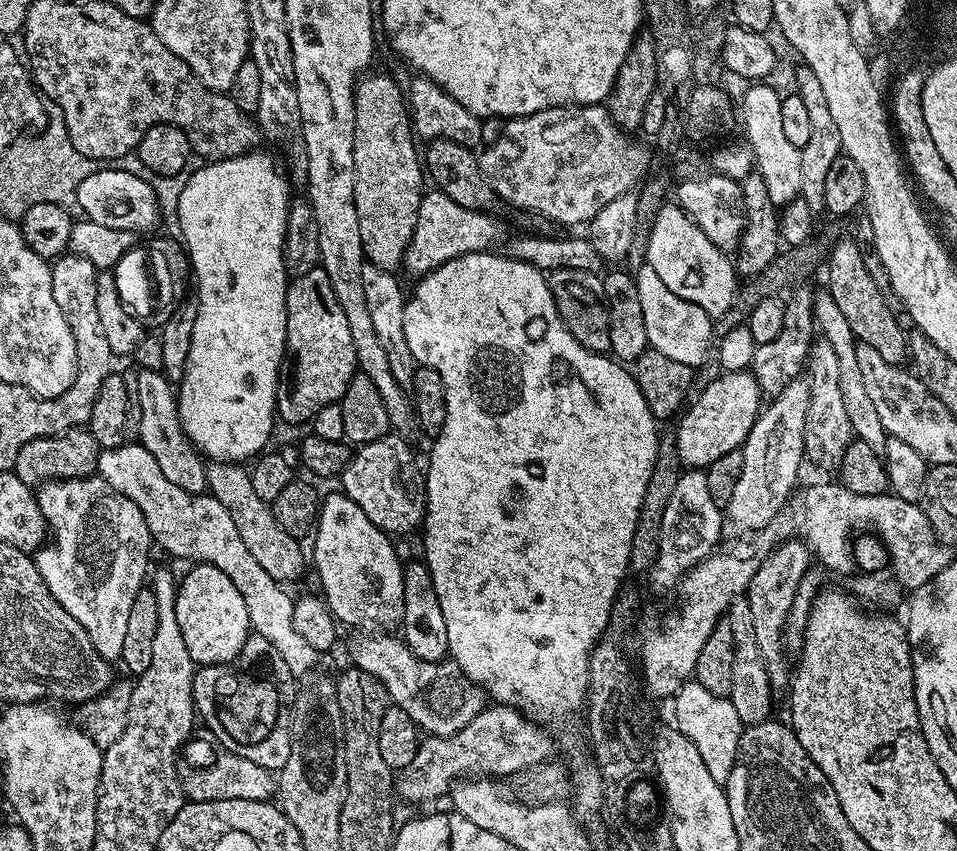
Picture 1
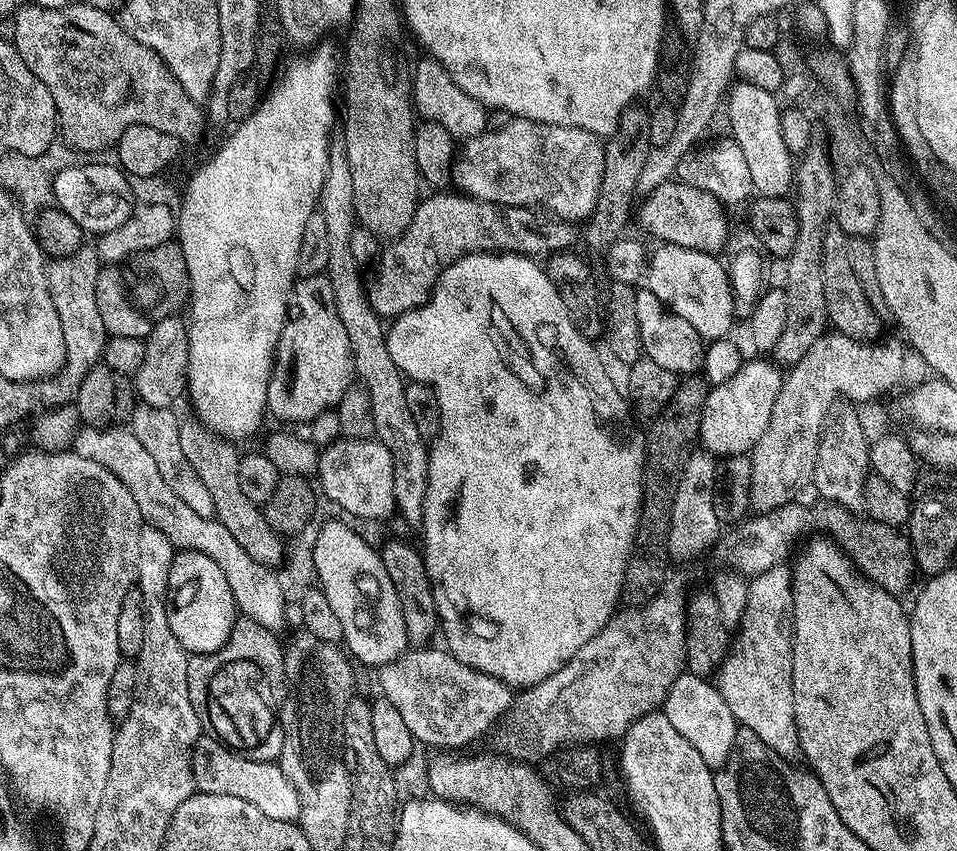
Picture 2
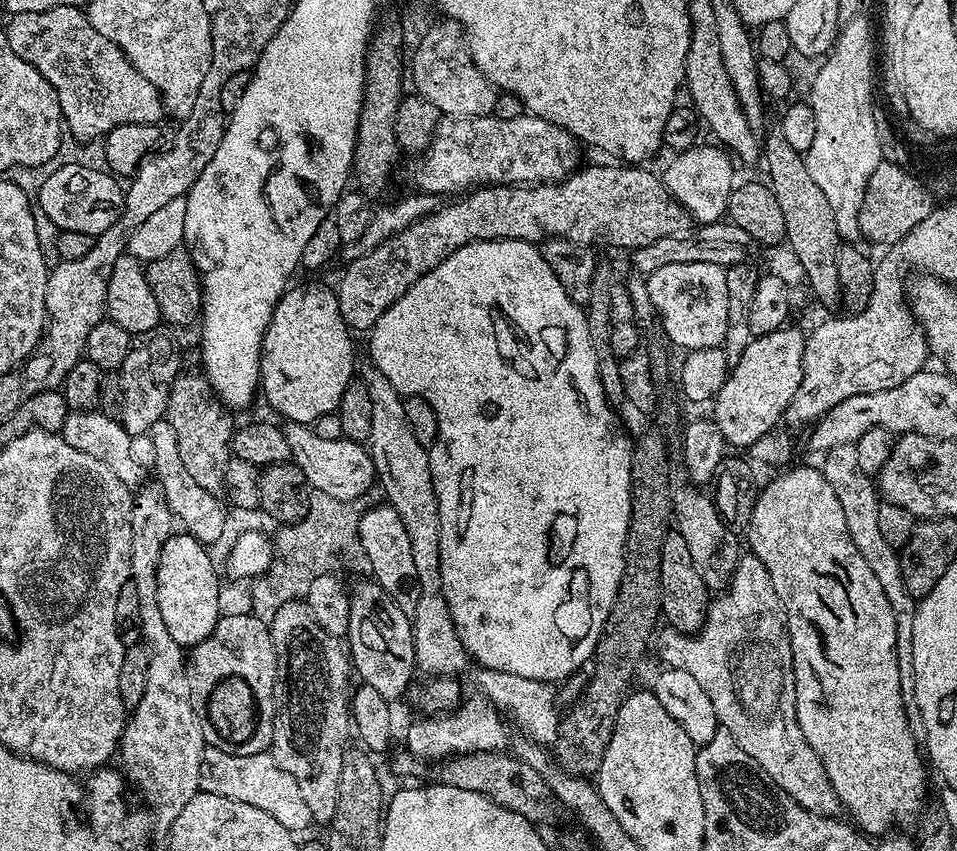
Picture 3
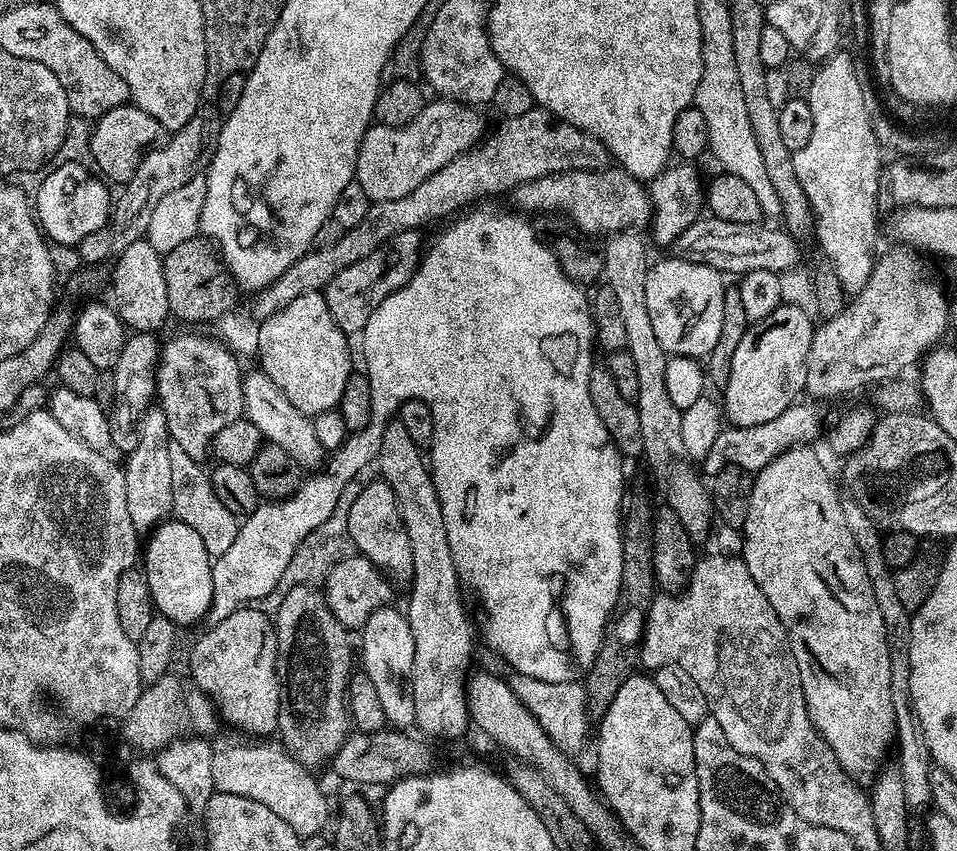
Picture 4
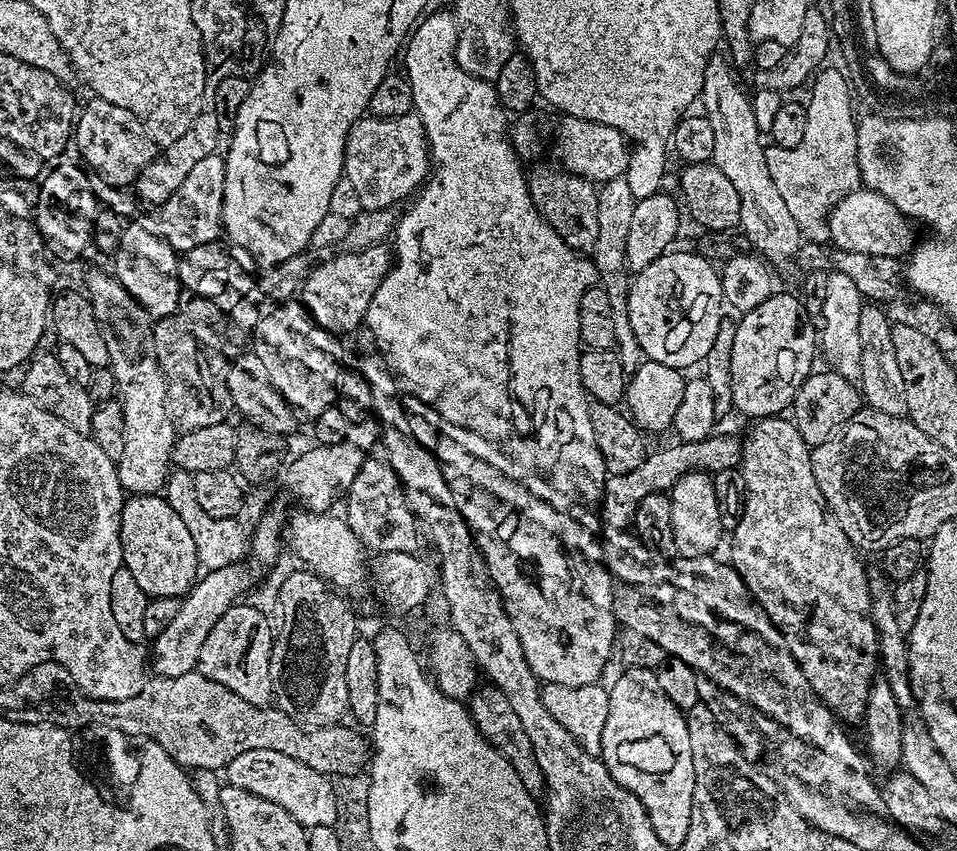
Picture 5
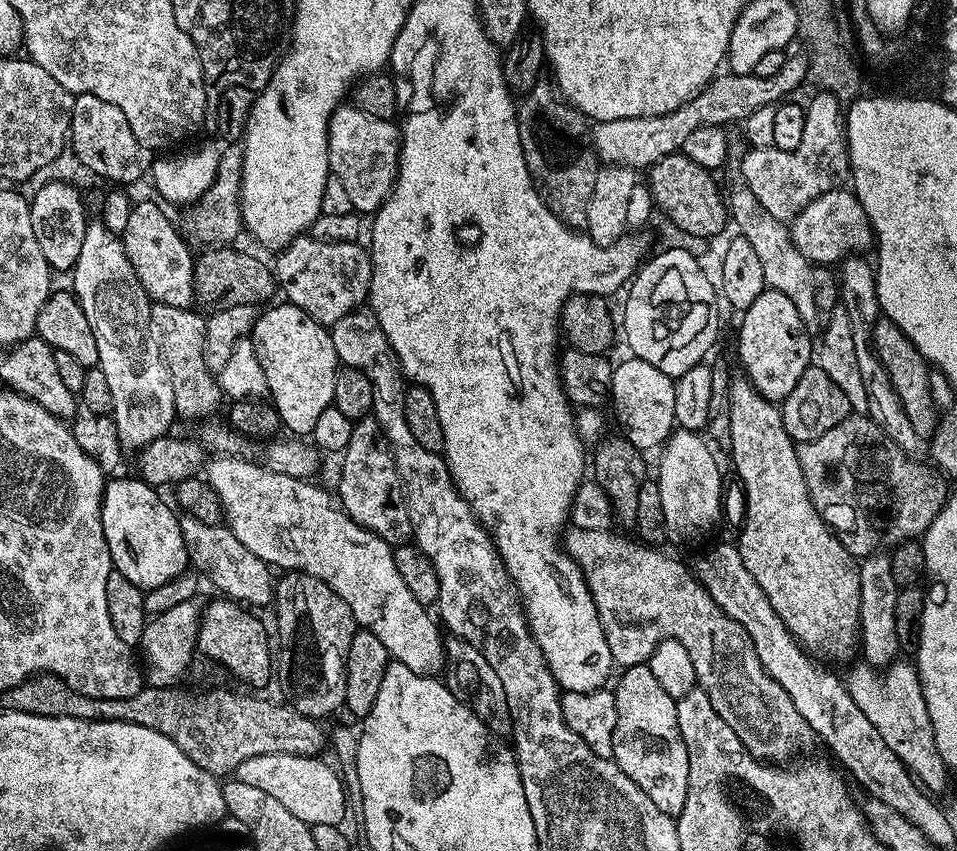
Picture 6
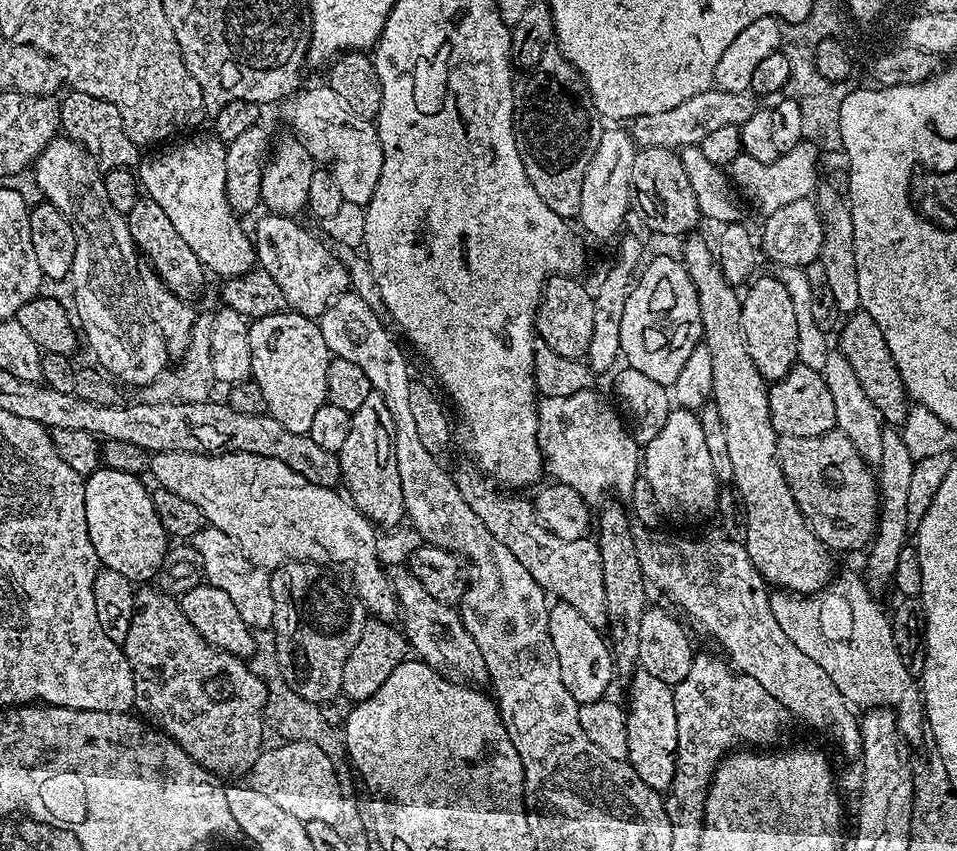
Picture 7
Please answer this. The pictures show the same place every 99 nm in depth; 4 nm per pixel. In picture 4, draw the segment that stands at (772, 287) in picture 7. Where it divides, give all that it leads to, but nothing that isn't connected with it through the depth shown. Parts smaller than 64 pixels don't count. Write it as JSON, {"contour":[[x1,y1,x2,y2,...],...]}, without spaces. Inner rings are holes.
{"contour":[[781,303,766,318,749,323,738,346,735,347,734,358,731,359,730,374,726,386,722,390,722,412,727,423,733,428,746,426,762,426,762,422,770,422,770,418,778,418,782,410,797,403,798,394,805,391,807,382,807,354,810,351,813,317,798,306]]}

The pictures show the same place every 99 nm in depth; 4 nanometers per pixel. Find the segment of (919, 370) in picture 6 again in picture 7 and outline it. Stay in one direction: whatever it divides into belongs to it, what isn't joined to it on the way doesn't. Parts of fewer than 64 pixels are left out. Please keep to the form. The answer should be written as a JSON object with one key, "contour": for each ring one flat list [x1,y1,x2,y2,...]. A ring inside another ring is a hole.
{"contour":[[863,310,854,312,843,321,839,334,839,351,844,353,850,366,854,366,854,374,858,374,862,390,866,390,866,398,870,398,870,402,878,406,881,421,888,426,903,425,909,413,910,400,904,391,902,374,892,357,890,346,886,344,882,330,878,330,878,322,874,322,874,318,870,318,868,312]]}

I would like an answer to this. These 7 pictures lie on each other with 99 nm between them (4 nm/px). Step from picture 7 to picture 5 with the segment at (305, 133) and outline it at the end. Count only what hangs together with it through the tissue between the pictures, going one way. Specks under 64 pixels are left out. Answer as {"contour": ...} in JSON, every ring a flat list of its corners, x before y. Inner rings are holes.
{"contour":[[415,111,398,118,365,115,346,138,343,177,355,187,365,212,391,208,399,205,399,200,407,201,421,187,429,170,428,139]]}

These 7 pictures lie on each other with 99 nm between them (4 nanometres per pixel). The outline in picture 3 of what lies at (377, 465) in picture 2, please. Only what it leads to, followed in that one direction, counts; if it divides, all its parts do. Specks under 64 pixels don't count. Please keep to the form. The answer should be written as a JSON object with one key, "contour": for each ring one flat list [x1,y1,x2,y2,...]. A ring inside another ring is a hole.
{"contour":[[287,421,283,425,284,437,290,445,293,463,306,475,311,489,325,492,339,501,353,503,375,485,376,475,371,452,361,442,340,437,319,437,309,426]]}

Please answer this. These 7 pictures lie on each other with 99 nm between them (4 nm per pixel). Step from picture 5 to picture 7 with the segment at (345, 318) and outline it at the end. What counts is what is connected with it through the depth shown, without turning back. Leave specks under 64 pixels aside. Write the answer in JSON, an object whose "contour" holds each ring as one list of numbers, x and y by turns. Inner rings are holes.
{"contour":[[264,214,256,224,254,247,259,267,264,268,285,295,288,308,318,318,334,301,349,291,348,271,335,251,319,235,307,232,288,214]]}

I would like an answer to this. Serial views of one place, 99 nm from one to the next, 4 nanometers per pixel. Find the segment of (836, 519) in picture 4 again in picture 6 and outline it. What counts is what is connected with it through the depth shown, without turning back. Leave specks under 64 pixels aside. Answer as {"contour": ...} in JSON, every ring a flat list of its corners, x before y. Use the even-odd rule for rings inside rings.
{"contour":[[746,378,733,379,728,397,730,398,730,426,728,427,730,430,730,455,732,455,732,464,736,467,737,473,735,472,735,475,744,486,744,497,748,503,744,523,739,529,739,532,741,532,738,547,742,554,742,562,746,562,746,570,750,570,750,574,754,574,754,582,758,582,758,586,762,586,762,594,766,594,766,598,770,598,770,606,774,606,778,618,782,618,782,622,790,630,790,634,799,642,800,647,805,652,813,657,823,658,825,661,844,660,851,654,852,647,857,647,860,631,860,587,858,586,860,565,858,560,847,552,846,547,843,546,826,521,819,516,818,510,815,509,814,502,811,501,811,496,807,490,807,484,803,480,802,467,799,466,798,454,796,453,796,444,793,443,790,434,786,434,786,426,780,416,780,408,773,401,767,400,762,394,758,394,756,387]]}

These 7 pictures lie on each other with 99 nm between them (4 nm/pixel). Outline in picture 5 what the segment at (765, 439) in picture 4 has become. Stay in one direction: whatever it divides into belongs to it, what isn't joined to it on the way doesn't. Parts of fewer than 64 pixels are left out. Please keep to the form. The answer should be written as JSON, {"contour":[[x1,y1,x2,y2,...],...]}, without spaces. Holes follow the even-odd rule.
{"contour":[[713,434,698,442,676,442,673,448,660,448,657,452,649,451,642,466,635,467,629,473,609,475,604,481,604,495,600,497,598,511,600,522,608,530,624,530,631,525,638,510,638,502,646,494,668,492,687,472,706,472,715,474,735,468,742,459,742,440,736,436,719,436]]}

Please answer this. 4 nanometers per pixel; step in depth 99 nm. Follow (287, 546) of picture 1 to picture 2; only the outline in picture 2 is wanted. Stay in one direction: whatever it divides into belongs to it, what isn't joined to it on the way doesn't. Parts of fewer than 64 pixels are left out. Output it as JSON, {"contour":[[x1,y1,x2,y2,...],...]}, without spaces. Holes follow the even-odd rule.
{"contour":[[195,418,180,420,180,437,182,438,182,452,186,454,190,466,194,466,194,472,198,474,198,478,202,478,202,486,206,486,206,491,210,493,210,498,214,502,215,519,224,523,230,530,230,534,234,534,234,538,238,538,238,546,242,546,246,550,246,554,250,554,250,558,254,558,254,562,265,564,267,568,273,570,279,569,279,564,285,563,286,560,286,544,280,533,275,532,266,522,261,505,255,504,244,492,244,483,240,481,241,453,235,452,232,449,235,447,229,441,222,440,219,436,209,432]]}

